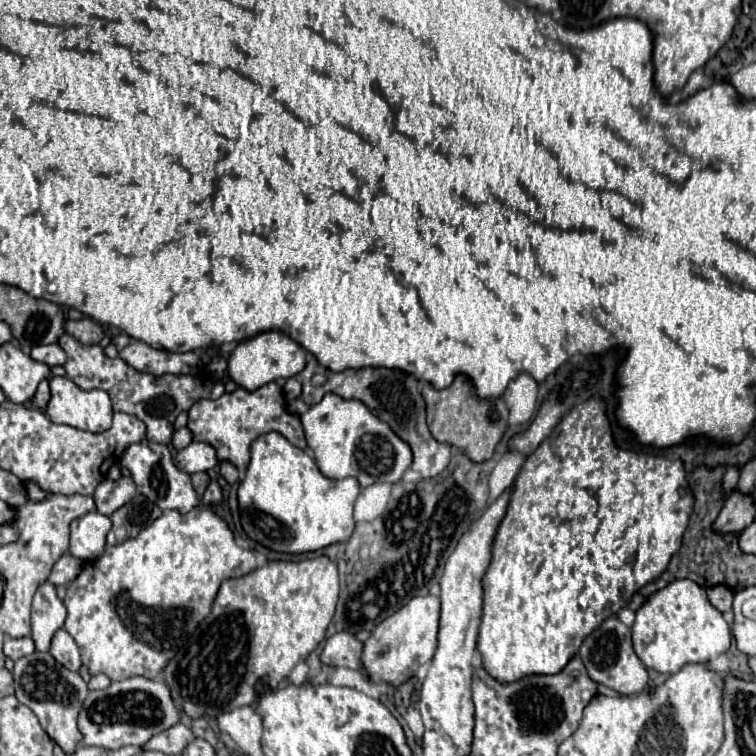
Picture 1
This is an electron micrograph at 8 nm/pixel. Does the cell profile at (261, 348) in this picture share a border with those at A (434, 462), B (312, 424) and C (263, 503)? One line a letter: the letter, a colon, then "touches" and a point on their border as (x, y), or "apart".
A: touches (304, 366)
B: apart
C: apart

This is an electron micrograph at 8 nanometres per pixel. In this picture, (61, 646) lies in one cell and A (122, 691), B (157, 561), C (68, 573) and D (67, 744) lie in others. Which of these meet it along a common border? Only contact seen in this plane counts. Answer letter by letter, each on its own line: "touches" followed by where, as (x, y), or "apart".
A: apart
B: touches (75, 643)
C: apart
D: touches (61, 664)

